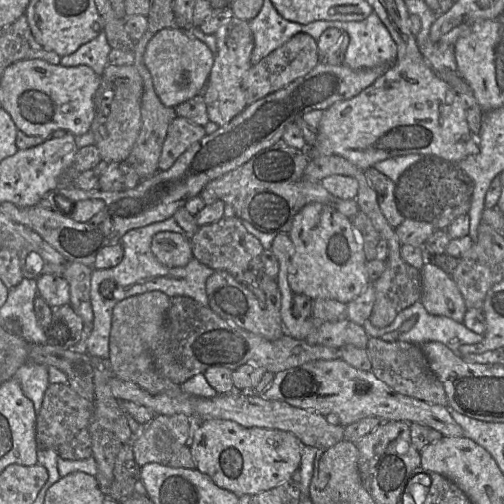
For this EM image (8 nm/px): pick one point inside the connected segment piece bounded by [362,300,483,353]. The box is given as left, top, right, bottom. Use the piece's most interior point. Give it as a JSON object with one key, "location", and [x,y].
{"location":[453,334]}

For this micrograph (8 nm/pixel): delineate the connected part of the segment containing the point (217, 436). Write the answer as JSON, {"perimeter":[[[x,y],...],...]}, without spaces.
{"perimeter":[[[224,419],[194,420],[194,431],[188,442],[200,472],[208,475],[220,488],[241,497],[275,488],[299,471],[303,455],[302,442],[292,433],[280,429],[253,426],[246,428]]]}

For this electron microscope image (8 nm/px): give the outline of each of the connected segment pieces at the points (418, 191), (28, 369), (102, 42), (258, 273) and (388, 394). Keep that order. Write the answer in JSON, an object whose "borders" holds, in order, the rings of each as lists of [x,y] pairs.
{"borders":[[[[426,156],[401,174],[395,186],[395,200],[398,210],[406,219],[432,223],[455,205],[472,202],[473,192],[473,180],[456,163]]],[[[27,362],[16,371],[12,378],[19,382],[23,394],[32,401],[35,413],[38,414],[44,393],[50,385],[47,366]]],[[[104,30],[93,40],[80,46],[74,53],[61,58],[60,65],[64,67],[76,67],[85,65],[102,76],[104,69],[109,65],[108,55],[112,50]]],[[[237,216],[223,217],[219,221],[198,228],[190,238],[194,258],[207,267],[230,273],[239,283],[250,289],[260,305],[265,307],[266,296],[260,288],[260,280],[265,274],[262,263],[264,248],[260,241],[247,231]]],[[[340,358],[311,361],[276,373],[271,386],[261,396],[317,412],[325,418],[335,415],[343,427],[362,418],[375,416],[382,421],[416,422],[439,431],[445,437],[463,437],[463,429],[452,418],[448,406],[430,404],[400,394],[379,380],[372,370],[356,369]]]]}

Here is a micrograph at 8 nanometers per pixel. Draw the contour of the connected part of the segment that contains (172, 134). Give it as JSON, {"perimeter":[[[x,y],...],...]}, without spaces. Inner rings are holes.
{"perimeter":[[[177,116],[168,128],[158,163],[158,170],[166,171],[171,168],[180,155],[206,135],[205,127]]]}

